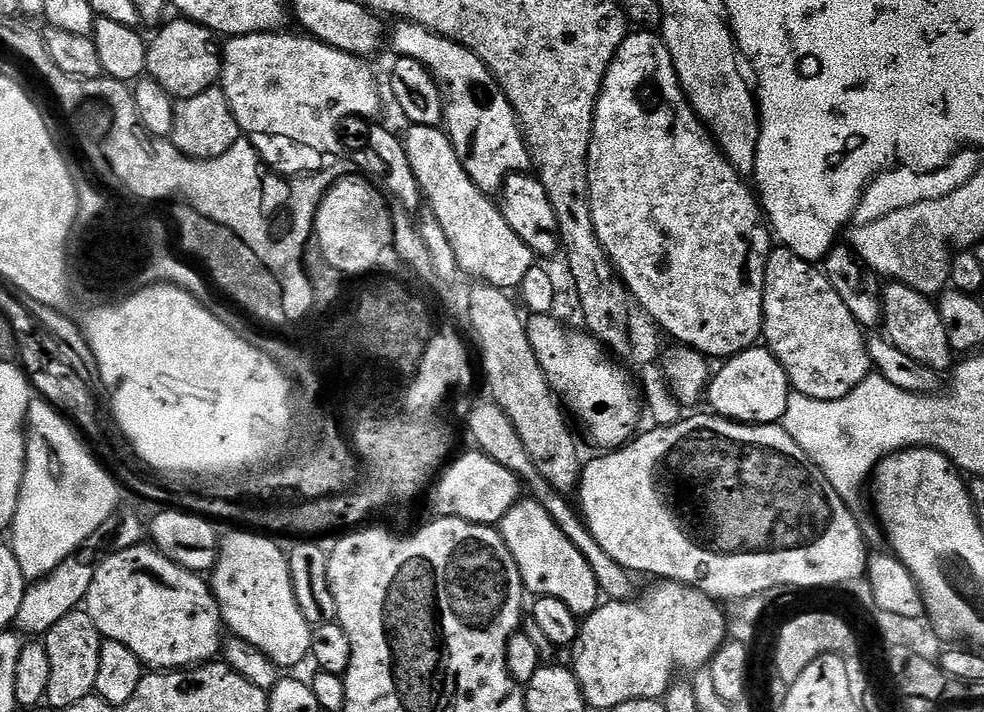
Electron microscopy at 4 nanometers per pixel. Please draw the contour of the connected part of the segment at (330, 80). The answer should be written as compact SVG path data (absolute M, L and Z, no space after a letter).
M287 31L252 32L248 36L238 36L232 44L223 49L219 87L223 88L230 102L230 110L238 122L241 133L251 129L256 132L278 132L283 136L295 137L312 148L333 149L340 138L340 123L351 114L348 103L352 96L360 96L360 112L364 116L376 116L380 112L380 92L372 81L370 73L364 69L365 61L340 49L334 49L313 39L307 34L287 36Z

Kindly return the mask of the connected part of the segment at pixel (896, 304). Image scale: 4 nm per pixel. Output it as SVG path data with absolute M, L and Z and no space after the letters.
M888 282L882 288L882 329L889 344L894 345L933 373L947 373L954 364L954 353L942 326L937 305L921 292L916 292L905 284Z

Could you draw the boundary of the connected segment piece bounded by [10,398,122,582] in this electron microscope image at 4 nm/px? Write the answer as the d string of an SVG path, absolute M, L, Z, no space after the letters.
M33 398L30 402L26 421L28 449L24 481L10 525L10 547L28 582L49 576L121 507L120 485L103 463L93 453L93 457L88 453L87 446L80 441L75 430L46 400Z

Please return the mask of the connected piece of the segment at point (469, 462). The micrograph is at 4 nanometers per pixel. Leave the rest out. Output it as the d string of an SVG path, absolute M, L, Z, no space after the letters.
M472 450L454 460L439 473L427 493L426 501L432 507L431 515L436 518L453 516L455 520L465 520L471 524L499 525L521 499L522 483L519 477L479 450Z

